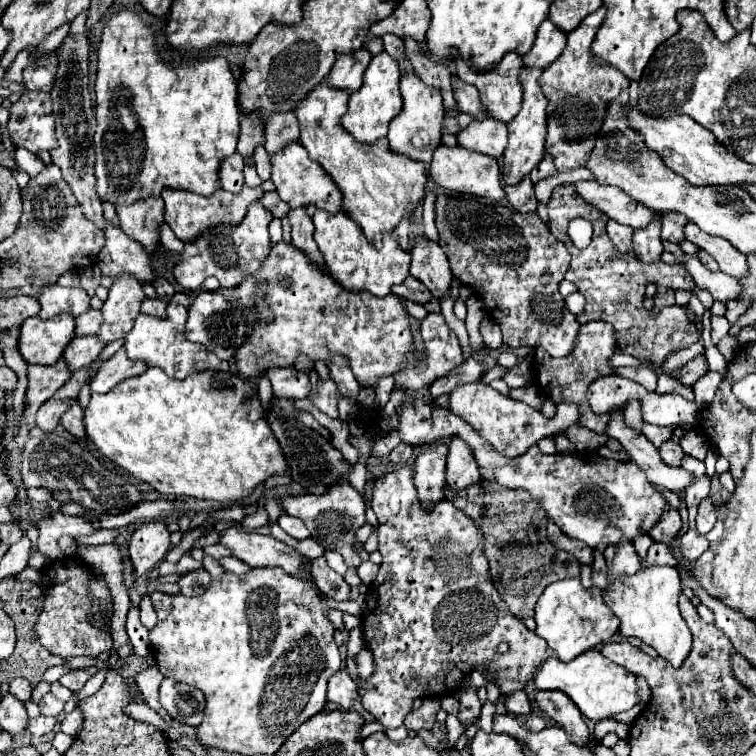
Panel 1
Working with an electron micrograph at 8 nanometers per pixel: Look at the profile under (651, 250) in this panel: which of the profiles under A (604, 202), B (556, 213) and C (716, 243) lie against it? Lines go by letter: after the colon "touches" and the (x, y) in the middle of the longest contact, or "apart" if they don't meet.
A: touches (648, 224)
B: touches (643, 261)
C: apart

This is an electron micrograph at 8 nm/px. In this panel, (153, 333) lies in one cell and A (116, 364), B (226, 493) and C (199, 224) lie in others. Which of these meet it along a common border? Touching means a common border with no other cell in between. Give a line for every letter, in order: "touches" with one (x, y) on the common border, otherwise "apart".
A: touches (133, 359)
B: touches (189, 375)
C: apart

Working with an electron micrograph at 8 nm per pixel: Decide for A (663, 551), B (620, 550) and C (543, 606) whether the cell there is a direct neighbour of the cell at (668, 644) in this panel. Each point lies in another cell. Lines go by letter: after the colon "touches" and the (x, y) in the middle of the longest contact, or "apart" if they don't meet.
A: touches (660, 565)
B: touches (617, 577)
C: touches (609, 606)

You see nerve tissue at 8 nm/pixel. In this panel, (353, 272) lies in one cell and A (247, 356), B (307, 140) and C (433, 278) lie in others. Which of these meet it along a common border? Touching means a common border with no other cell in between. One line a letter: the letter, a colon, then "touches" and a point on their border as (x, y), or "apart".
A: touches (354, 290)
B: touches (364, 234)
C: touches (410, 263)

